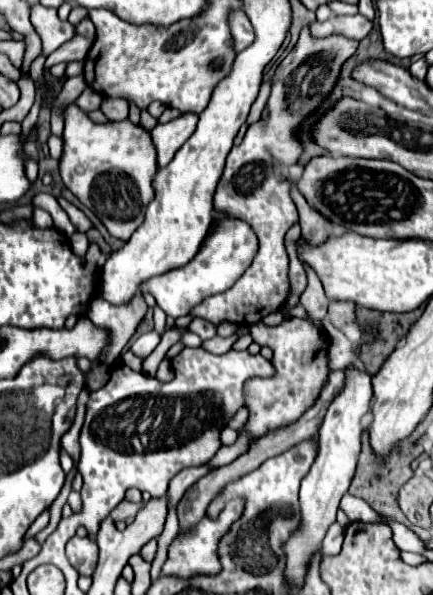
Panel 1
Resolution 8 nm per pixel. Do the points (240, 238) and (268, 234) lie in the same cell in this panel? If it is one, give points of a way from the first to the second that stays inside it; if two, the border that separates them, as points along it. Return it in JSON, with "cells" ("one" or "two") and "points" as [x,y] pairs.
{"cells":"two","points":[[239,278],[253,264],[253,260],[257,255],[259,247],[257,235],[247,222],[232,217],[232,215],[223,211],[218,211],[215,214]]}

